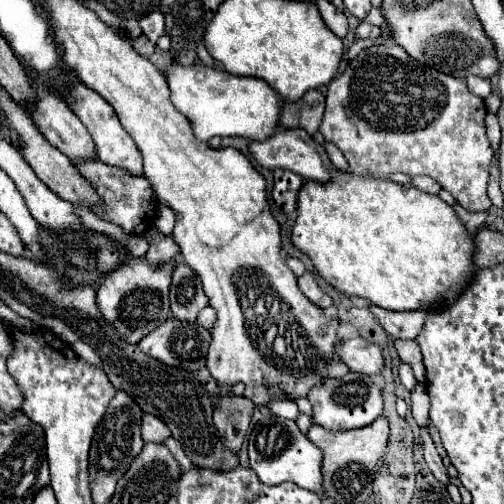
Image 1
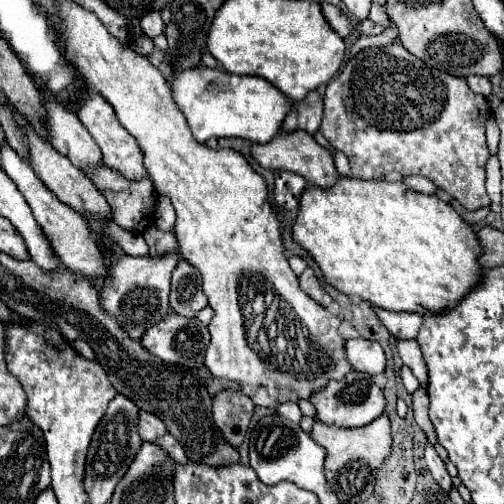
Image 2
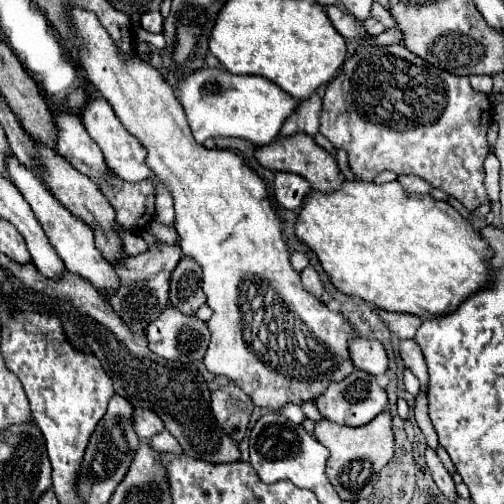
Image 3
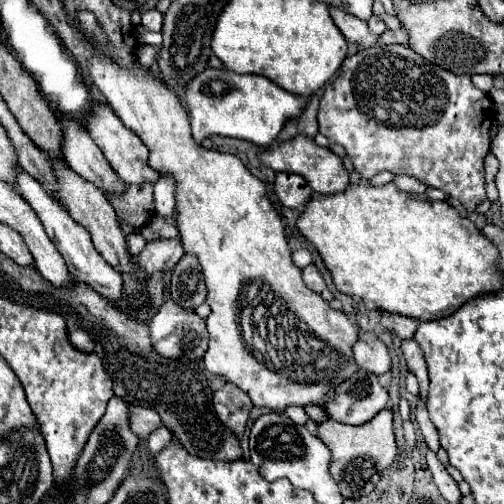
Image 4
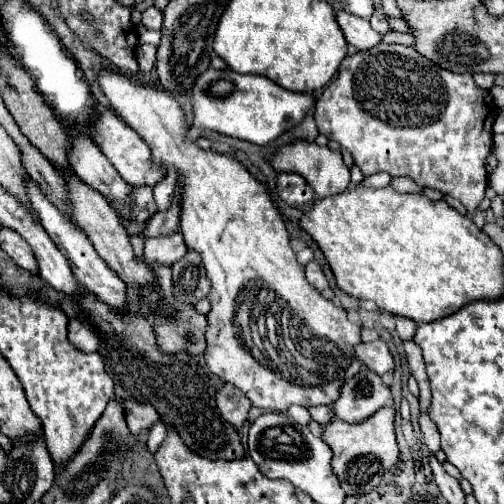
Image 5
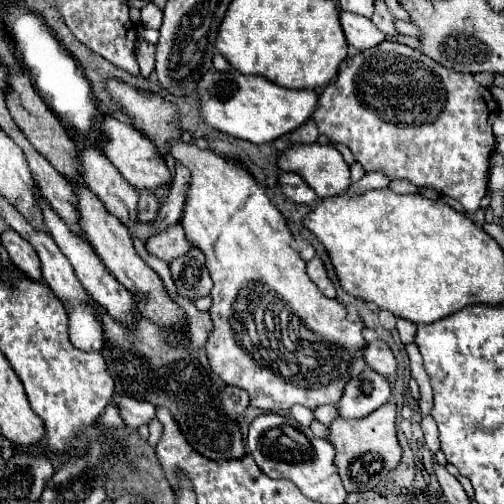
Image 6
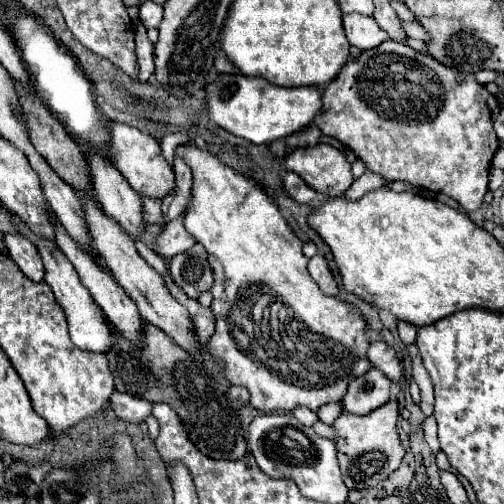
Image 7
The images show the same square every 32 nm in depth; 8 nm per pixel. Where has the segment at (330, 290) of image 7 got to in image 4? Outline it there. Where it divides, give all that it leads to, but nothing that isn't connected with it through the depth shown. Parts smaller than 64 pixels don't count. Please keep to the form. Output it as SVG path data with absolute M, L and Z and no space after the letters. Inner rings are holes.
M308 264L302 274L304 274L304 282L308 284L308 288L312 288L312 290L318 292L318 294L324 294L324 292L326 292L326 300L332 300L332 298L334 298L332 292L328 290L328 286L326 286L320 270L318 270L314 264Z

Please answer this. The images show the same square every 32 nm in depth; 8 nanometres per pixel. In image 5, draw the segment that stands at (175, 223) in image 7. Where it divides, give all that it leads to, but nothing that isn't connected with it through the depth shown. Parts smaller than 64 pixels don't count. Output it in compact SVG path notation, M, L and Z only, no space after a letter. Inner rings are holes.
M180 230L168 234L168 236L156 236L146 238L146 260L156 260L160 264L172 266L178 258L182 258L188 252L188 246L184 242L184 236Z

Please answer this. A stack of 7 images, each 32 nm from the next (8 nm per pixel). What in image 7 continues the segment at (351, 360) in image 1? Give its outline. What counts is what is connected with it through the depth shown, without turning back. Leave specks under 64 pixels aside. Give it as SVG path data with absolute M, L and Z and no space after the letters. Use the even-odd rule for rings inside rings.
M382 340L372 342L370 348L368 348L368 360L372 362L374 368L378 368L384 374L388 374L390 380L394 380L394 382L402 380L404 372L402 372L400 358L398 358L398 354L386 342L382 342Z

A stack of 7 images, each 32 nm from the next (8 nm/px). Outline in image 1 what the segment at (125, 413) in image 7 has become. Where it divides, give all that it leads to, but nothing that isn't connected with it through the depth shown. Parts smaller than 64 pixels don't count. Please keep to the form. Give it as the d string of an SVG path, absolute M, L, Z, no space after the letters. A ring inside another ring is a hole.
M142 414L140 432L142 432L142 440L144 442L162 442L164 438L170 436L170 432L162 424L162 420L156 418L156 416L152 416L152 414Z

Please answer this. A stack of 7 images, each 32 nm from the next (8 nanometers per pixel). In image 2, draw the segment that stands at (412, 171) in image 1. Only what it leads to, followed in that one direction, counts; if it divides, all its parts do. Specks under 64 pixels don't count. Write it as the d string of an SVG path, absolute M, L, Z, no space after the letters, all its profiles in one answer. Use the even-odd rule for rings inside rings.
M388 44L360 50L346 62L342 72L328 82L320 132L336 150L342 150L348 156L354 178L374 180L392 170L404 176L420 174L452 194L466 210L478 210L482 206L490 206L490 198L484 188L484 164L490 156L484 124L490 114L486 96L474 94L466 78L450 76L426 66L402 44Z

